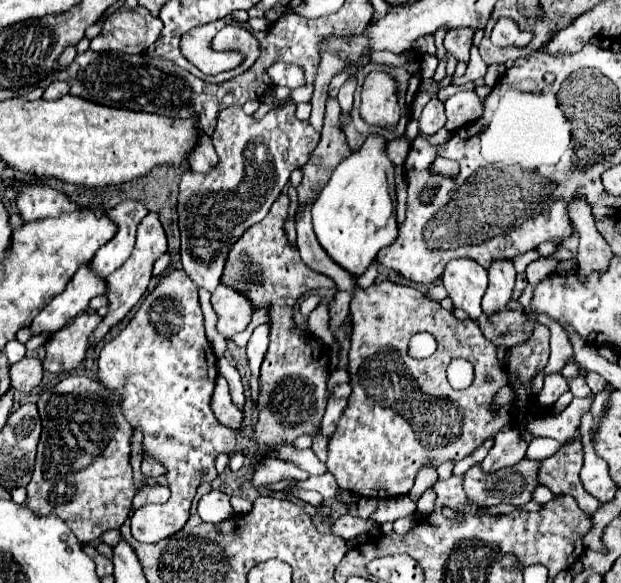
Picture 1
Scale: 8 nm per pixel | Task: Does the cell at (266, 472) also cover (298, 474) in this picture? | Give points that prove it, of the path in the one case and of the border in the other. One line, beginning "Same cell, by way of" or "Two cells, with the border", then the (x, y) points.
Same cell, by way of (282, 469)

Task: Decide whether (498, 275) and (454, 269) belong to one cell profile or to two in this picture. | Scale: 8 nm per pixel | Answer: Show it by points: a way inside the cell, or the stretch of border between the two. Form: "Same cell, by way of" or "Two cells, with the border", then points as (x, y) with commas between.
Two cells, with the border (483, 313), (482, 299), (485, 295), (488, 286), (488, 269)

